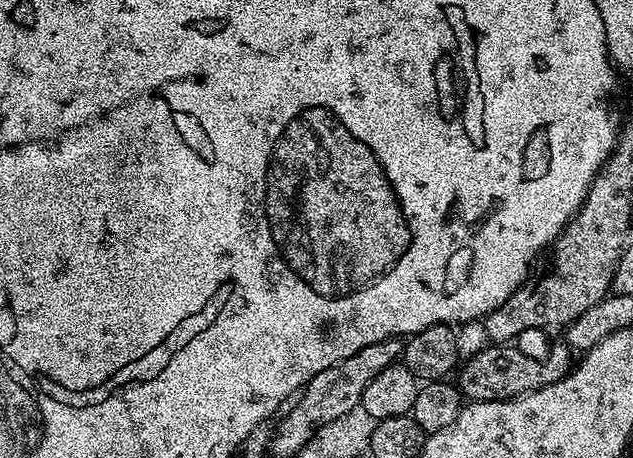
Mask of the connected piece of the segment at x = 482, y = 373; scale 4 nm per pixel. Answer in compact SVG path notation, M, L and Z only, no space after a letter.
M488 344L484 350L466 359L457 370L457 385L464 399L472 402L507 402L510 398L519 398L549 384L557 384L557 380L573 368L573 351L566 344L553 347L544 358L534 358L517 347L515 344Z

